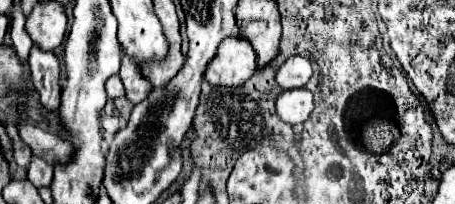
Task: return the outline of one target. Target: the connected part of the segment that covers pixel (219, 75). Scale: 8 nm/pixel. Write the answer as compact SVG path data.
M228 37L218 47L218 55L210 61L206 69L206 81L212 87L240 87L254 75L256 55L250 43L244 39Z

